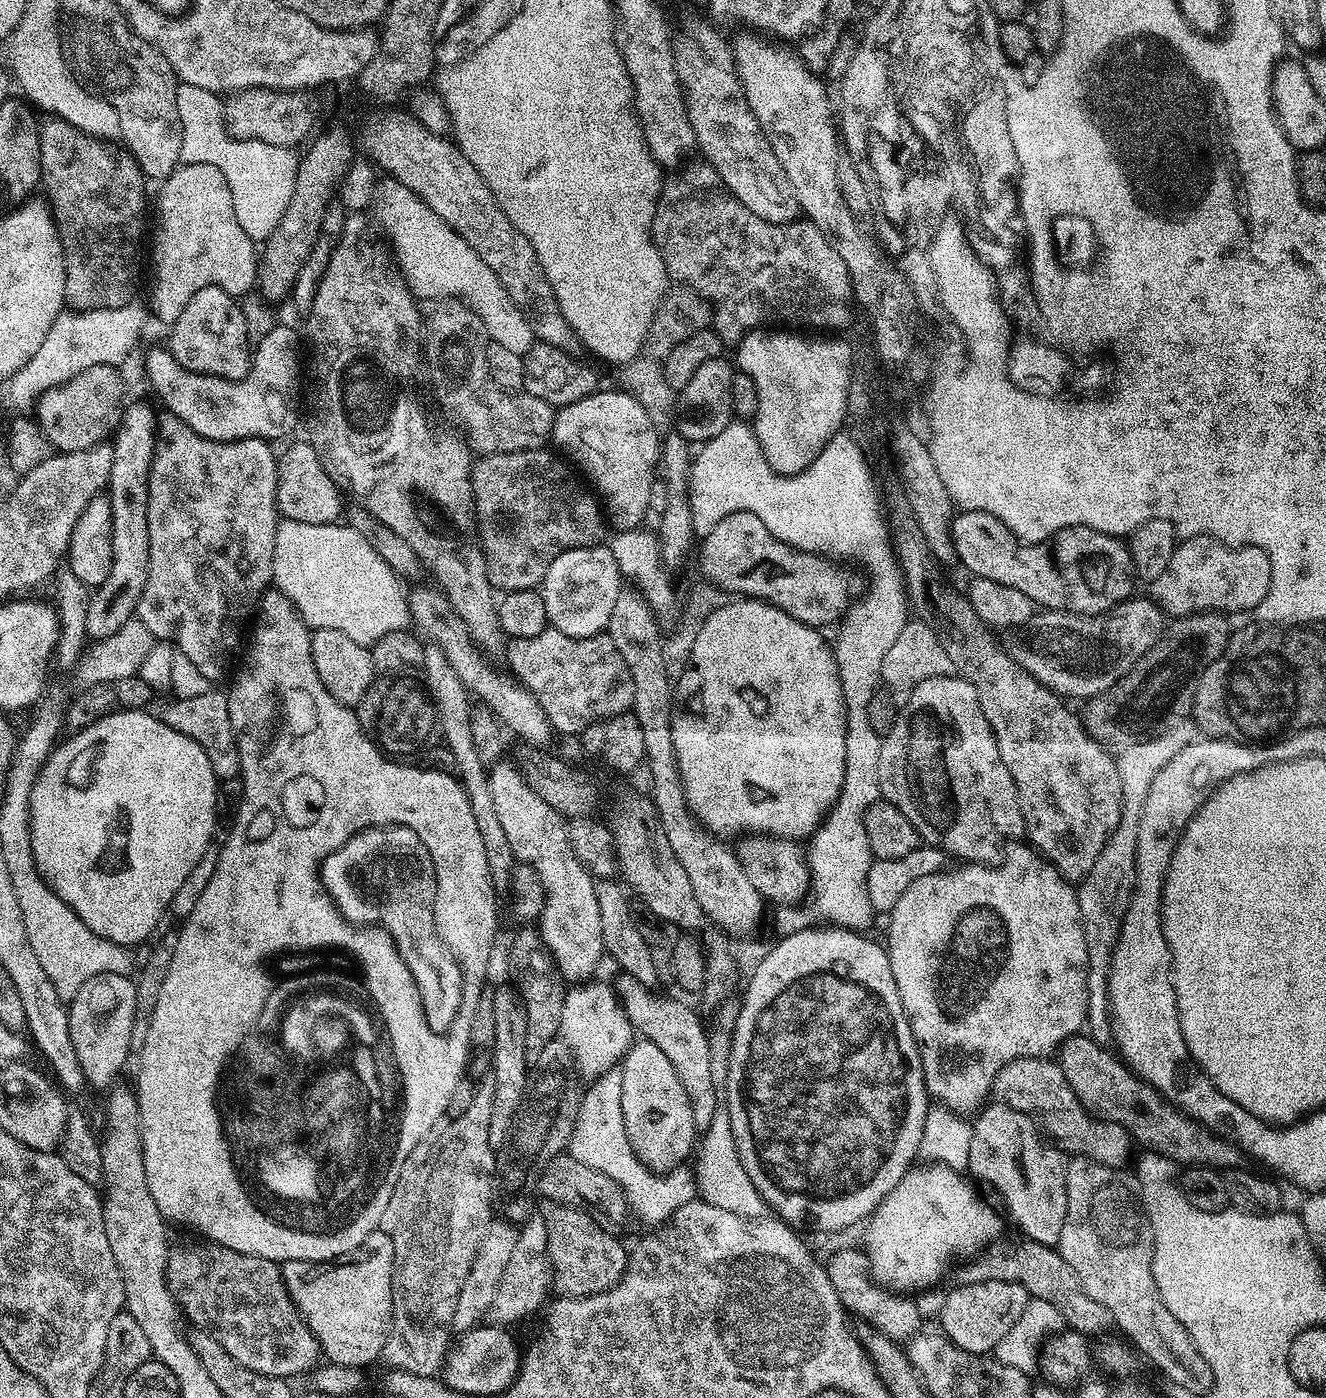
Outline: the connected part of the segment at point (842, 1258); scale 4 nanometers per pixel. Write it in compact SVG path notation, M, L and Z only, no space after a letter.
M840 1248L829 1260L826 1260L828 1277L838 1294L840 1303L853 1317L865 1320L877 1333L888 1338L911 1338L921 1331L920 1312L916 1304L907 1295L897 1294L881 1286L873 1279L869 1257L864 1257L856 1248Z

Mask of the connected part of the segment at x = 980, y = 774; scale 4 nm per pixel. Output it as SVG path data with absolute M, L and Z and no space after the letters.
M956 674L939 676L913 688L905 700L908 701L905 704L903 701L896 713L894 730L890 730L880 742L882 754L878 758L878 782L881 797L902 810L929 845L939 846L948 854L965 856L965 861L974 864L991 865L999 861L1002 849L1012 842L1007 840L1014 839L1019 832L1021 835L1025 826L1016 787L998 754L998 742L978 702L974 686Z

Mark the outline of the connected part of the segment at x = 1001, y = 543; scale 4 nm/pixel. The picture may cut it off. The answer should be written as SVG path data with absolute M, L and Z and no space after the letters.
M964 510L952 517L952 541L956 547L957 561L961 565L964 563L972 571L973 577L981 576L990 578L990 582L1002 582L1002 586L1014 586L1014 590L1022 590L1022 594L1026 594L1033 605L1044 610L1096 616L1100 612L1109 612L1115 604L1133 595L1134 569L1127 547L1117 537L1107 536L1093 528L1070 526L1058 530L1047 542L1025 544L998 518L985 512Z

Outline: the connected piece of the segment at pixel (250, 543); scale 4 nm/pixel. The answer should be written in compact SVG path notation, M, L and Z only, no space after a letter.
M175 418L161 419L158 424L158 435L156 438L156 449L154 450L154 458L152 459L152 469L148 475L148 573L146 574L146 586L142 590L142 598L140 605L136 607L136 616L146 626L148 633L160 642L171 642L182 653L186 654L186 658L190 658L190 662L194 666L198 666L198 674L202 674L202 678L206 678L210 682L220 680L228 672L228 663L232 660L232 655L236 652L236 647L240 644L240 635L244 632L244 623L257 611L260 598L265 592L269 591L272 584L272 559L274 558L274 538L276 537L276 526L278 523L278 513L276 510L276 462L277 457L272 456L272 452L267 443L262 440L207 440L205 436L200 436L194 432L190 426L186 426L181 420Z

